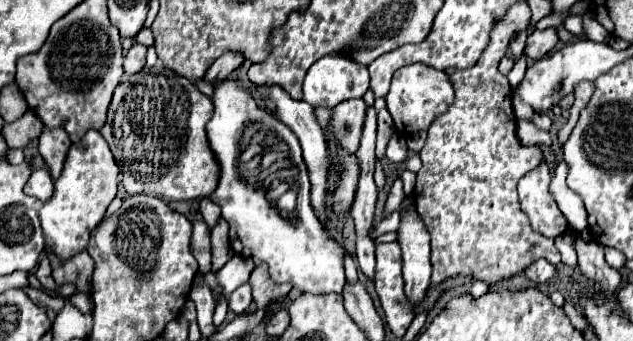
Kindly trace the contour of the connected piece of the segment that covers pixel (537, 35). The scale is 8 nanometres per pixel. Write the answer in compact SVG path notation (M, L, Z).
M548 28L548 30L534 30L528 40L526 40L526 48L524 48L524 54L532 60L536 58L544 58L544 54L548 50L552 50L552 46L556 46L558 42L558 36L556 36L556 30L554 28Z

